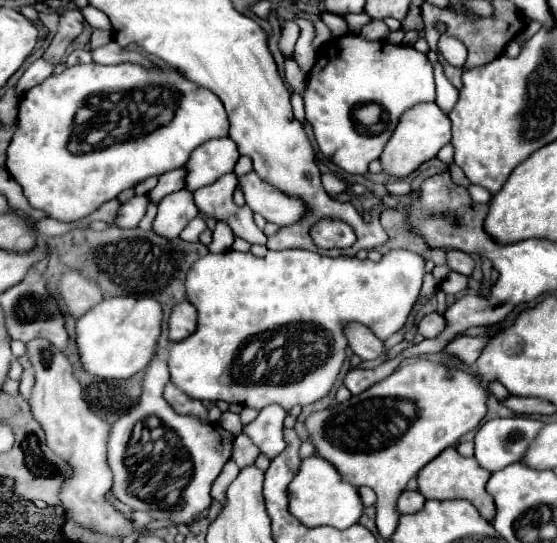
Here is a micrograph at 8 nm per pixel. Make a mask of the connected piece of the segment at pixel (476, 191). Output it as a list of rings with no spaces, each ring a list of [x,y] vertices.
[[[470,185],[470,187],[468,187],[468,193],[470,193],[470,197],[472,197],[476,203],[488,203],[490,197],[492,197],[492,193],[486,191],[486,189],[480,187],[480,185]]]

